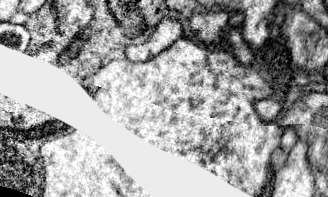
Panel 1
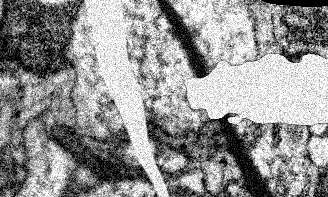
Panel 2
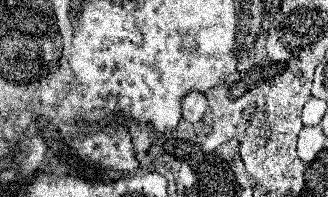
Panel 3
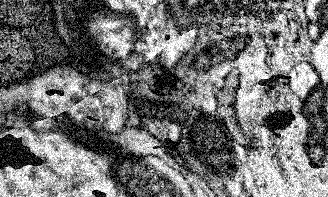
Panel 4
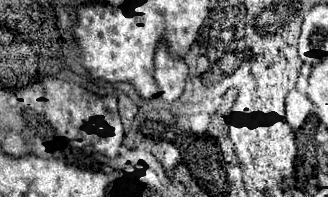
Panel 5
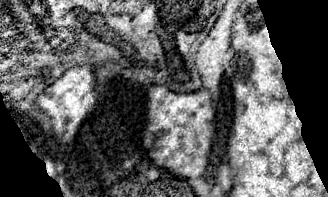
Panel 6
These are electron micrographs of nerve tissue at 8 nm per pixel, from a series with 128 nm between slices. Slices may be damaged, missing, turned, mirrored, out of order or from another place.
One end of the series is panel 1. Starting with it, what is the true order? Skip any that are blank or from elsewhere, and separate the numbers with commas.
1, 2, 3, 5, 4, 6

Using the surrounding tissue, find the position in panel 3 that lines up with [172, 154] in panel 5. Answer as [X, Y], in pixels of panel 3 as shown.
[183, 170]

